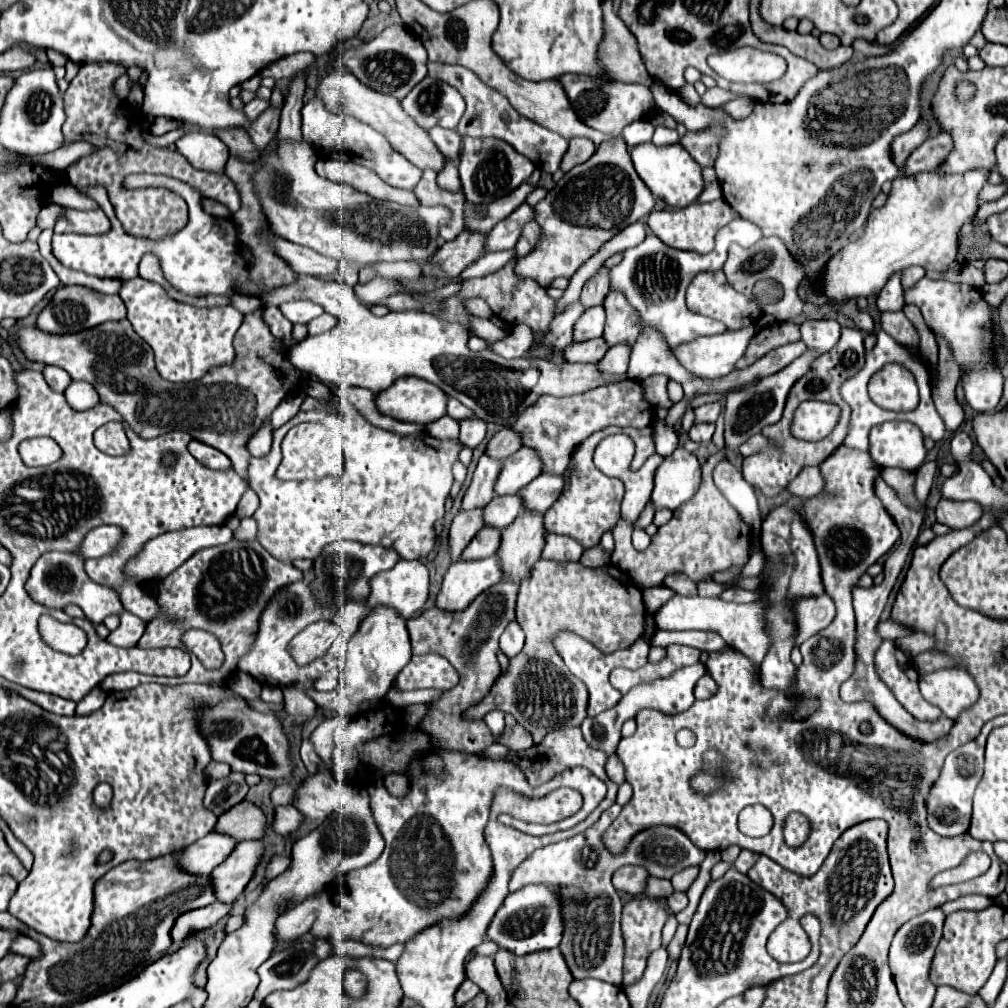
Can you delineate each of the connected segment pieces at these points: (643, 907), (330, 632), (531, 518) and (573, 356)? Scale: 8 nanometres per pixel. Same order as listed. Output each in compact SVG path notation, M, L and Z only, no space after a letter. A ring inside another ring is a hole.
M640 896L624 904L622 934L626 942L626 958L624 958L624 984L622 986L628 986L642 976L648 956L652 954L652 950L658 950L662 944L662 928L664 928L666 918L668 914L664 912L664 906L660 900L650 900L646 896Z
M322 620L304 628L290 646L294 661L299 666L306 666L312 660L320 658L338 636L340 636L340 628L330 620Z
M524 510L508 528L502 530L502 544L500 544L500 562L504 562L504 576L512 578L512 582L520 584L520 578L528 574L528 566L540 560L540 550L544 548L544 514L534 510Z
M594 338L594 340L586 340L586 342L574 342L568 348L564 348L564 358L566 362L600 362L600 358L604 358L604 354L608 352L608 344L604 342L604 338Z

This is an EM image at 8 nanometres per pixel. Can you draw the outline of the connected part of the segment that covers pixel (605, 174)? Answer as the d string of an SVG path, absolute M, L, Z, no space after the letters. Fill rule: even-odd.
M622 138L606 140L590 160L566 172L546 198L536 204L536 222L544 230L544 242L528 258L518 258L514 270L518 276L534 278L540 286L548 286L558 276L572 278L606 240L624 228L624 222L628 226L648 216L654 204L656 198L632 166L626 142Z

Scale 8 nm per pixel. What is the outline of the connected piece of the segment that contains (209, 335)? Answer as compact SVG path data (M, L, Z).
M142 278L124 280L118 296L128 308L128 320L136 334L152 346L156 368L162 378L172 382L194 382L206 376L212 368L232 366L236 362L234 336L244 322L244 314L234 306L212 310L184 306L172 302L160 286Z

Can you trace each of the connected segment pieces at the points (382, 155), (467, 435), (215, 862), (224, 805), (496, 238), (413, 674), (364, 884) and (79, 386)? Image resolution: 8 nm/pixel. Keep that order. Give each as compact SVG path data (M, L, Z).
M314 94L302 108L302 134L304 134L304 140L322 156L344 158L344 160L364 164L370 170L374 170L390 186L412 190L412 186L416 186L416 182L420 180L422 170L412 162L408 162L400 152L392 150L388 140L378 130L374 130L372 126L360 122L350 114L332 114L324 106L318 94Z
M470 418L468 422L460 422L460 440L464 446L474 450L486 436L486 422L480 418Z
M212 832L186 848L182 854L182 868L192 874L210 874L238 844L238 840L230 838L228 834Z
M232 772L224 780L214 780L208 784L208 790L204 794L204 808L224 814L232 806L240 804L248 794L248 786L244 782L244 774Z
M524 202L518 210L514 210L508 218L498 222L490 232L488 232L488 250L508 250L514 248L522 228L526 222L534 220L534 206Z
M434 652L412 656L410 664L398 674L398 680L394 682L394 690L408 692L408 690L420 690L420 688L440 688L450 690L458 684L458 672L450 662Z
M436 748L432 750L432 754L428 754L428 758L424 758L424 762L416 762L416 766L412 766L412 774L410 774L412 782L410 782L410 794L406 798L392 798L388 794L388 790L384 786L370 786L370 808L372 808L372 816L374 822L380 830L380 834L386 840L386 848L382 852L382 856L364 868L352 870L346 874L346 888L348 888L348 896L344 902L344 924L342 924L342 934L350 940L358 940L362 944L374 946L374 948L388 948L392 944L406 944L408 940L412 940L416 934L420 934L422 930L438 924L440 920L448 918L448 920L456 920L462 918L466 912L470 912L470 908L478 902L478 898L482 896L482 892L486 890L486 886L492 880L492 854L488 844L484 842L484 828L490 820L490 808L494 804L494 796L496 790L500 786L510 788L518 794L522 794L524 798L542 798L548 792L562 788L562 786L570 786L574 790L578 790L584 798L584 806L570 818L556 822L556 824L530 824L530 822L522 822L506 812L498 814L498 822L506 824L506 826L514 826L516 830L522 830L526 834L532 836L544 836L544 834L552 834L558 830L568 830L572 826L576 826L578 822L582 822L606 796L606 786L602 780L598 780L590 770L584 768L570 768L564 770L560 776L552 778L550 782L532 788L526 782L524 772L506 760L488 760L488 758L472 758L472 754L464 754L464 752L454 752L454 750L444 750L444 748Z
M72 380L64 394L66 394L68 404L74 410L88 410L100 402L98 392L88 382L82 382L82 380Z

